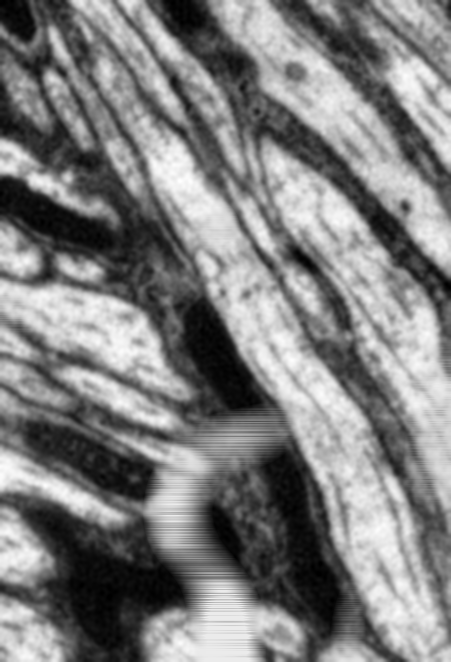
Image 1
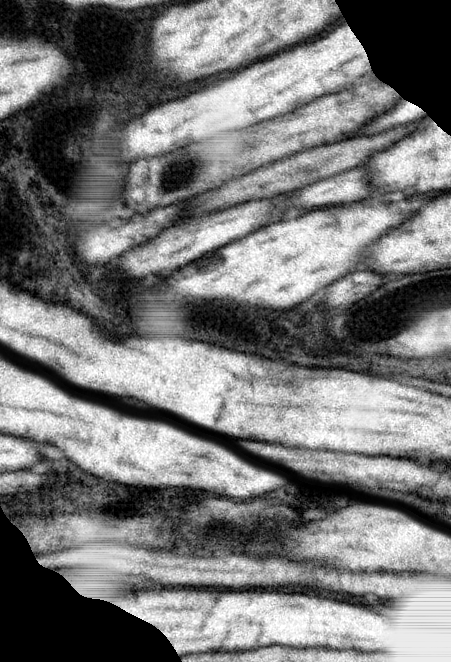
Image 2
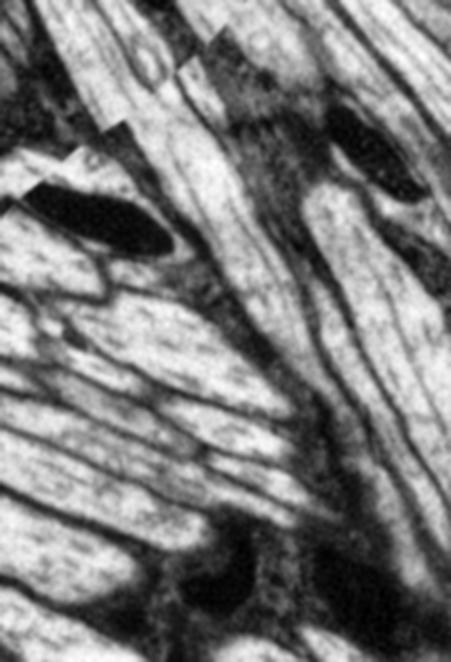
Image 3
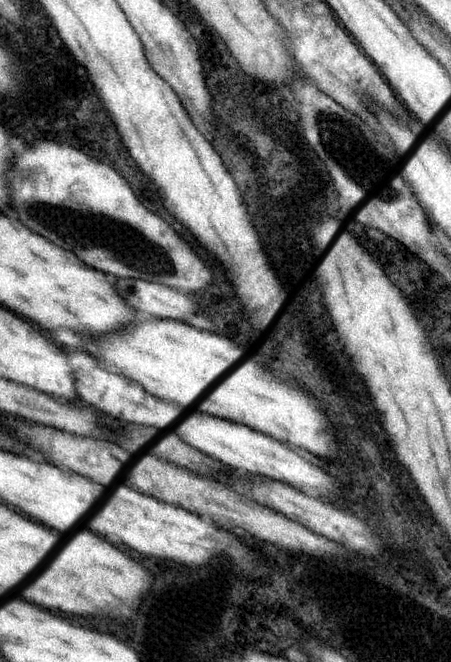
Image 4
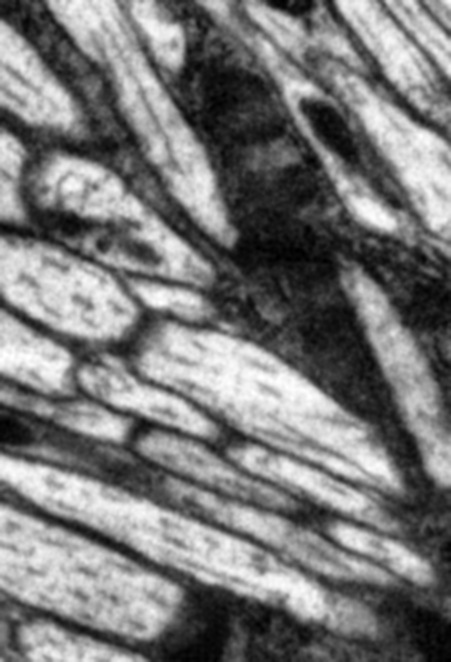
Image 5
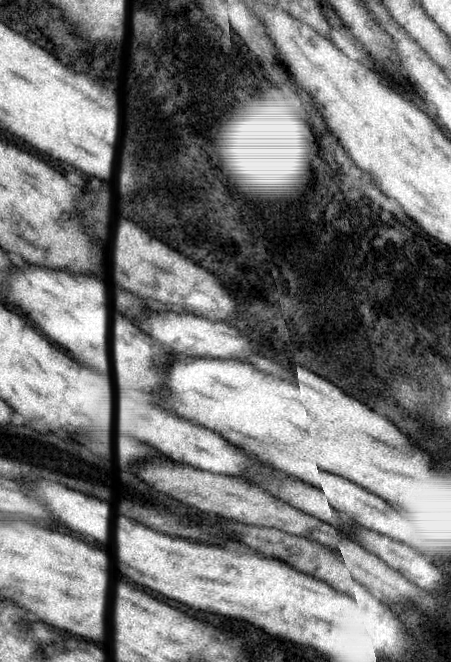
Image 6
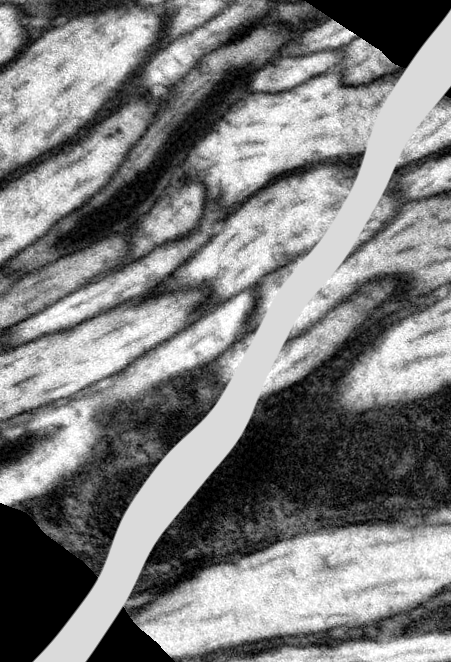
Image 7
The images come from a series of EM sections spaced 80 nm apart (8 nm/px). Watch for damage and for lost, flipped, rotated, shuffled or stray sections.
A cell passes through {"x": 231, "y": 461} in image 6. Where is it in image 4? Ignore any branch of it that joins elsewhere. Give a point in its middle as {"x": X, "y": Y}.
{"x": 120, "y": 398}

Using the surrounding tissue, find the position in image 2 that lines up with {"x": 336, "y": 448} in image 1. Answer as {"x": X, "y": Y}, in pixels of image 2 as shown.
{"x": 54, "y": 340}

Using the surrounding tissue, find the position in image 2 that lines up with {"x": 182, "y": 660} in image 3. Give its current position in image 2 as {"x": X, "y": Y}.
{"x": 25, "y": 41}

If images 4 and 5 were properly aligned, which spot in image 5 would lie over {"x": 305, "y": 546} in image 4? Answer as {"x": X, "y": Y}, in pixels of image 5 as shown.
{"x": 312, "y": 552}

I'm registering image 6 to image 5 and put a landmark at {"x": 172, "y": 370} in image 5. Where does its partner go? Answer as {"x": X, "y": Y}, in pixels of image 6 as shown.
{"x": 156, "y": 391}

